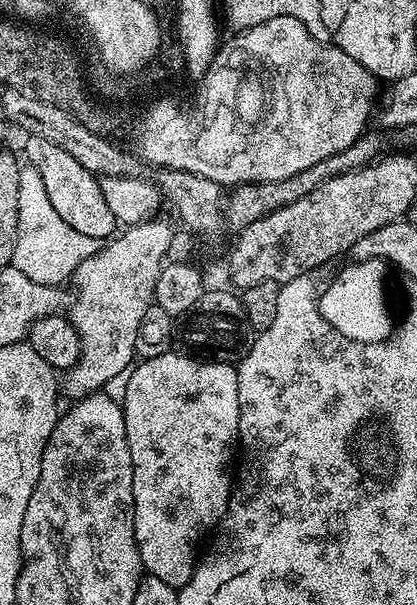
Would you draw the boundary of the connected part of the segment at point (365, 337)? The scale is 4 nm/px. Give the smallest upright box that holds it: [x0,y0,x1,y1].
[319,258,393,344]

